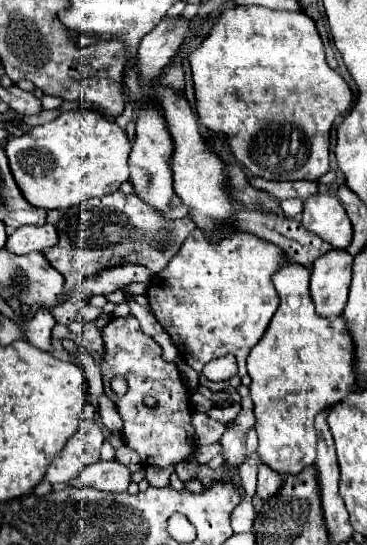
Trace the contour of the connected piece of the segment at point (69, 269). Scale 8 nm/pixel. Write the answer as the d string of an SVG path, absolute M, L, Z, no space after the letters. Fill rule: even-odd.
M120 190L118 192L112 192L112 194L106 194L102 198L90 198L78 206L72 206L68 210L64 210L62 214L62 220L58 222L58 236L60 236L60 242L48 250L44 250L46 254L46 260L64 276L64 298L68 298L68 294L72 292L72 288L76 284L82 282L82 278L94 274L94 272L100 272L104 268L110 268L110 266L120 266L120 264L142 264L146 266L150 272L160 272L170 260L174 254L164 254L168 248L172 248L174 244L180 246L180 220L168 220L164 218L162 212L158 210L152 210L146 202L142 202L136 194L122 194Z

